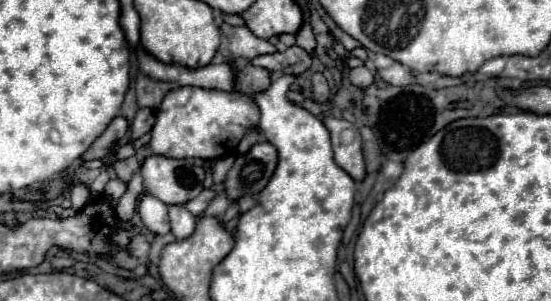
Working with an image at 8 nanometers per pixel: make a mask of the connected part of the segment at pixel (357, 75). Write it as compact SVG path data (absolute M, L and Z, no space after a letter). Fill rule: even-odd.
M358 66L358 68L348 70L348 78L358 88L368 88L374 82L374 76L372 76L372 72L366 66Z

